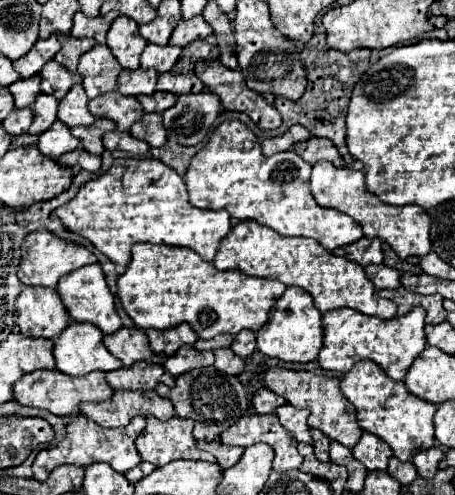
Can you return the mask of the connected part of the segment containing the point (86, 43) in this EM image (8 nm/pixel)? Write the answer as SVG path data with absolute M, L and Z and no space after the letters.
M57 34L59 42L63 44L59 54L55 54L55 62L59 62L61 66L65 66L67 70L71 72L77 72L77 62L79 58L95 46L93 38L73 38L73 36L63 36L63 34Z

